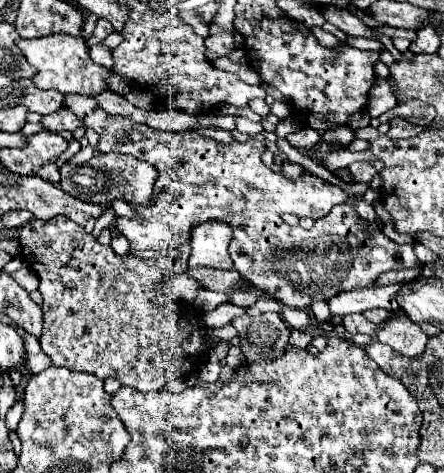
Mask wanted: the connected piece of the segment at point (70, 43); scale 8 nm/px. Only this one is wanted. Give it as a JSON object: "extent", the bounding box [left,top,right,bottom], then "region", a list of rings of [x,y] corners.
{"extent":[16,34,110,94],"region":[[[52,34],[34,40],[20,38],[16,40],[16,46],[22,50],[28,64],[36,68],[32,82],[40,90],[54,88],[62,94],[98,94],[106,90],[106,78],[110,76],[110,70],[90,58],[90,48],[86,46],[86,40],[82,36],[74,38],[70,34]]]}

